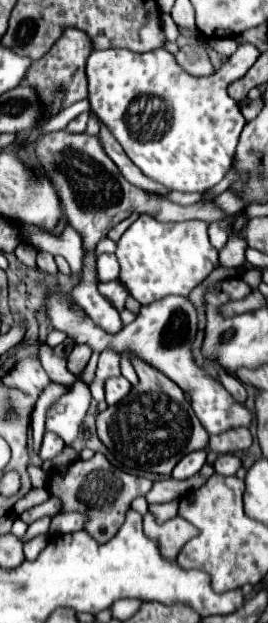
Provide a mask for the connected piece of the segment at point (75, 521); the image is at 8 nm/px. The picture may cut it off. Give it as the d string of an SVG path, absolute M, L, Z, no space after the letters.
M60 513L58 517L52 517L52 525L50 525L50 535L60 533L74 533L78 529L84 527L84 517L76 515L76 513Z

